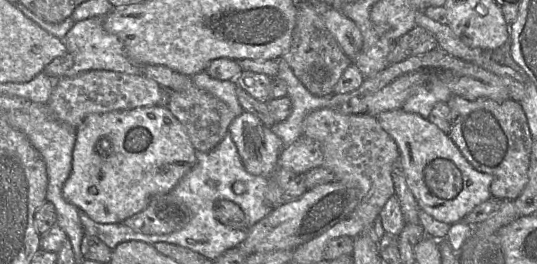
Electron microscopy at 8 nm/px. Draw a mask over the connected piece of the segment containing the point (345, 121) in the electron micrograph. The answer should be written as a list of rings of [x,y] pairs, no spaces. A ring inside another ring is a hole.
[[[329,107],[311,111],[303,120],[302,135],[317,141],[323,152],[323,166],[329,168],[337,180],[359,191],[359,203],[354,210],[364,222],[362,233],[373,235],[374,221],[388,199],[395,194],[392,169],[399,160],[395,140],[381,127],[377,117],[368,114],[343,114]]]

